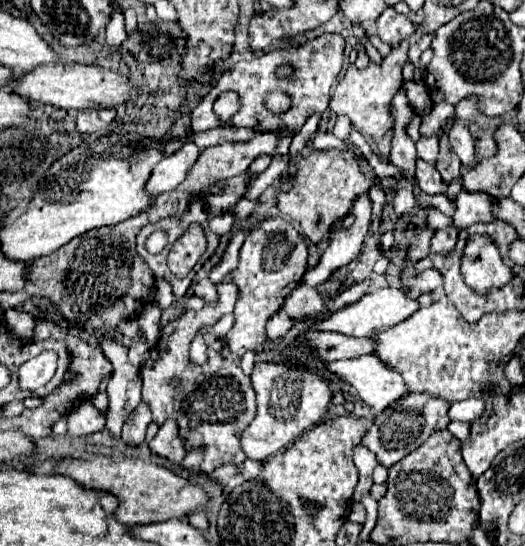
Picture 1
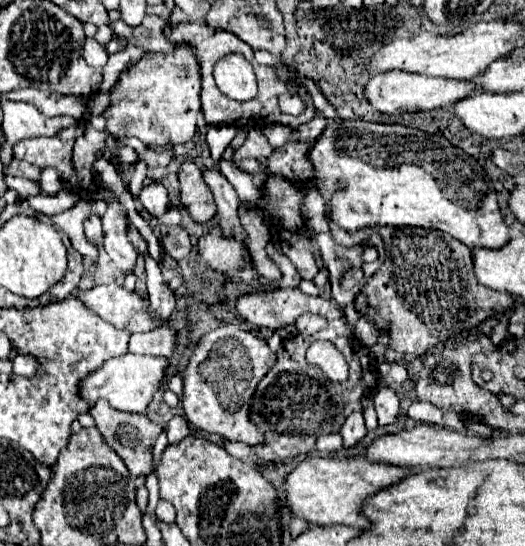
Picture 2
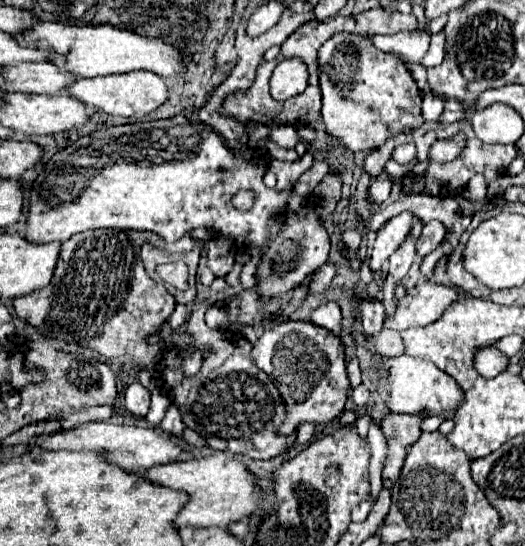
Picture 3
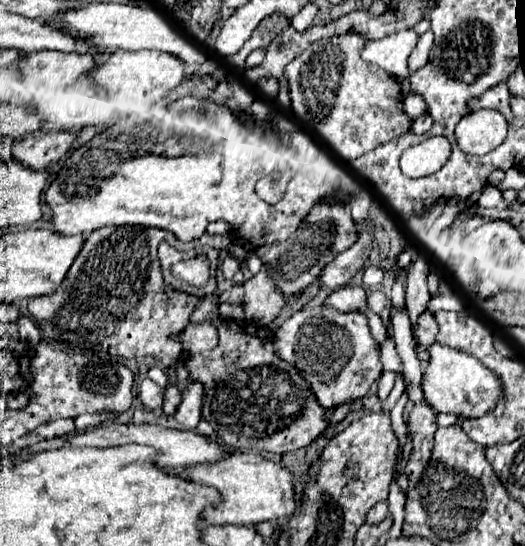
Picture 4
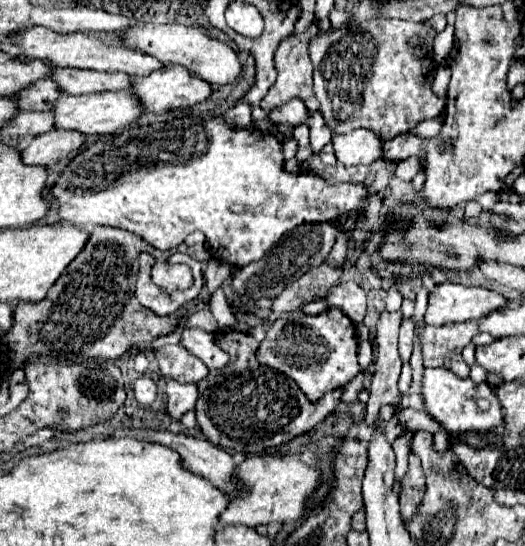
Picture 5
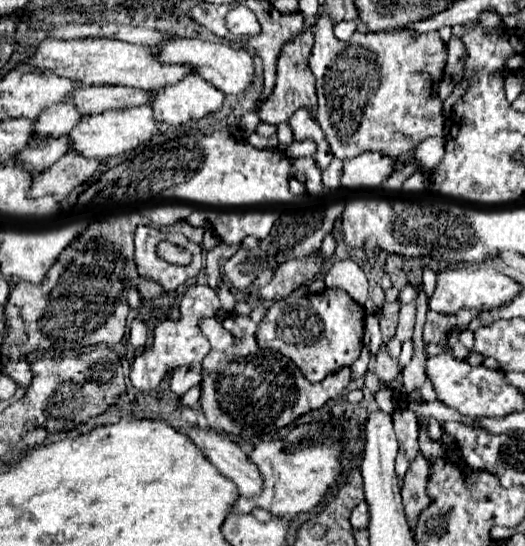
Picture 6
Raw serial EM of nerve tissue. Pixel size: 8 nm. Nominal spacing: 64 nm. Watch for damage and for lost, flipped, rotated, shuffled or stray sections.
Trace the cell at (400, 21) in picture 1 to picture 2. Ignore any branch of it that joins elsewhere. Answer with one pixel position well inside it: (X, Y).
(132, 3)

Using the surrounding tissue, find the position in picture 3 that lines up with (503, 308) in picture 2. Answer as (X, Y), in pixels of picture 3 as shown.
(21, 308)

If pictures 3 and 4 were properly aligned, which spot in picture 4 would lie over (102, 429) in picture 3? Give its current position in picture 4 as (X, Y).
(114, 429)

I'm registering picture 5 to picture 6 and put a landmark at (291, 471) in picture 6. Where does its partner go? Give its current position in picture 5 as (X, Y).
(291, 481)

